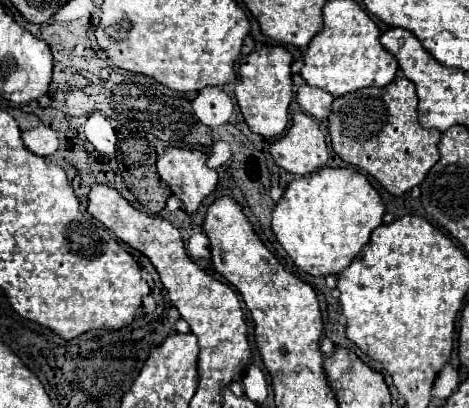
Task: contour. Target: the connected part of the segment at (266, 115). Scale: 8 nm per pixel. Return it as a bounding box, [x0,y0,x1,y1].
[236,44,294,138]

